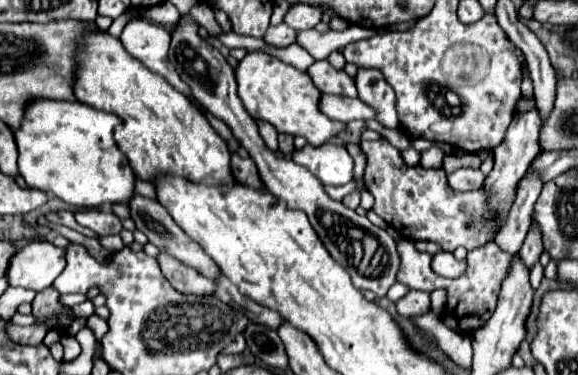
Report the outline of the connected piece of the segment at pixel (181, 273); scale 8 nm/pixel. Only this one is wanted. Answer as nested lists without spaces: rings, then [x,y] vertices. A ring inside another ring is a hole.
[[[158,254],[158,264],[166,280],[180,292],[186,294],[212,294],[212,280],[204,278],[198,270],[182,264],[180,260],[168,256],[168,254]]]

